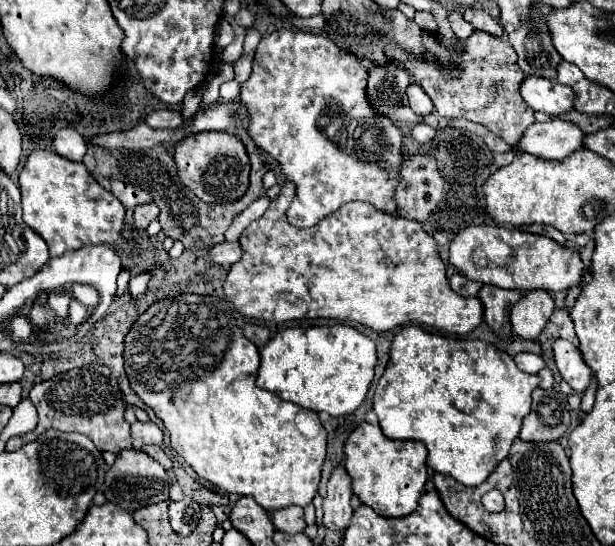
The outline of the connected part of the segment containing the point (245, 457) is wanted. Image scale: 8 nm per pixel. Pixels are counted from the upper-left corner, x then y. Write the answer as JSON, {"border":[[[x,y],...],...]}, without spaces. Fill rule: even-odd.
{"border":[[[183,294],[151,304],[125,336],[125,374],[133,392],[163,420],[175,452],[199,478],[223,492],[253,496],[265,510],[279,510],[291,504],[307,506],[317,494],[327,432],[317,416],[317,436],[307,438],[297,426],[301,406],[255,386],[259,350],[243,336],[229,308],[233,306],[223,298],[197,294]]]}

